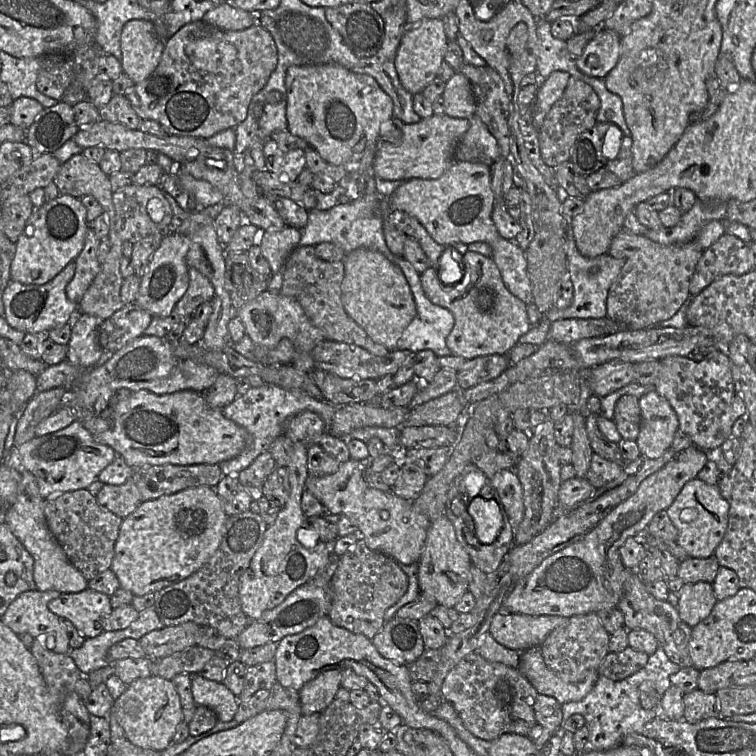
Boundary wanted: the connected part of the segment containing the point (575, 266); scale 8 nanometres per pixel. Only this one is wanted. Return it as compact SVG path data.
M569 220L569 228L567 234L567 269L570 275L574 293L573 300L570 306L565 309L558 309L557 307L552 307L545 314L544 317L548 319L550 322L554 322L560 319L599 319L607 316L607 307L606 301L608 297L608 293L610 287L614 280L617 278L620 273L622 267L625 264L624 259L617 259L612 257L609 253L601 254L593 258L588 258L583 256L577 249L572 230L570 229L570 220Z

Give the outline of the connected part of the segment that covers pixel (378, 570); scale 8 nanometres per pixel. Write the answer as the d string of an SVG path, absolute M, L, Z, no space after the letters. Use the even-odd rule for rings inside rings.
M360 538L340 557L331 580L328 616L334 625L372 640L385 623L386 610L406 593L408 584L408 576L394 559L369 549Z

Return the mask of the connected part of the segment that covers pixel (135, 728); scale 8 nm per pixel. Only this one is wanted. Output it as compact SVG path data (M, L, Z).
M149 676L137 679L129 684L125 692L115 700L111 713L115 715L118 723L123 728L128 741L143 749L162 752L172 743L177 727L182 721L182 710L180 697L172 680Z

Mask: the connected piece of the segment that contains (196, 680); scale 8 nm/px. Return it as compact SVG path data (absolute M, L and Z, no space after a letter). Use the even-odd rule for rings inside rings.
M200 674L189 675L196 706L210 708L220 722L233 720L239 705L238 698L222 682L208 680Z

